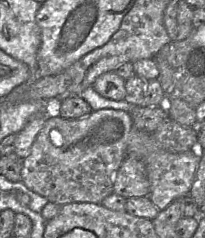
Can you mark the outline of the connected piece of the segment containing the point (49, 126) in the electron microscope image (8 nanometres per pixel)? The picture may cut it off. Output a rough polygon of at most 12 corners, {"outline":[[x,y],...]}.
{"outline":[[129,111],[46,119],[21,182],[61,207],[102,204]]}

